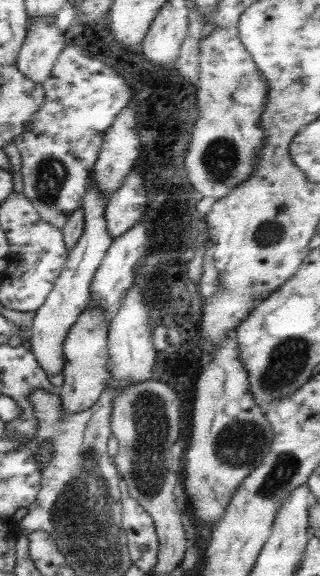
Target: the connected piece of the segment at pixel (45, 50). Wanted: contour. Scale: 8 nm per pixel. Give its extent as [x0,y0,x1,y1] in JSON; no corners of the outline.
[16,16,65,83]

